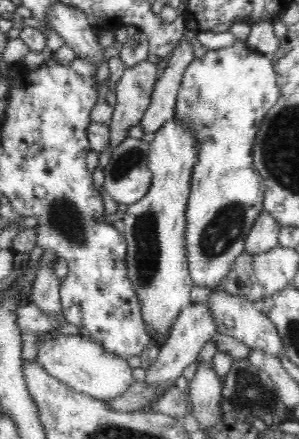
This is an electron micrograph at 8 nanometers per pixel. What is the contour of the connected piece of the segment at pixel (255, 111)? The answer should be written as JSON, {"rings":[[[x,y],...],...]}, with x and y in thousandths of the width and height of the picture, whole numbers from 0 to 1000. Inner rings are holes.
{"rings":[[[796,89],[756,109],[696,112],[686,125],[652,132],[612,169],[582,267],[622,280],[669,326],[642,387],[615,542],[629,572],[629,617],[656,651],[712,656],[776,615],[783,597],[819,574],[829,528],[843,524],[856,497],[883,483],[886,421],[846,383],[846,337],[880,269],[940,216],[910,139],[903,128],[839,114]]]}

